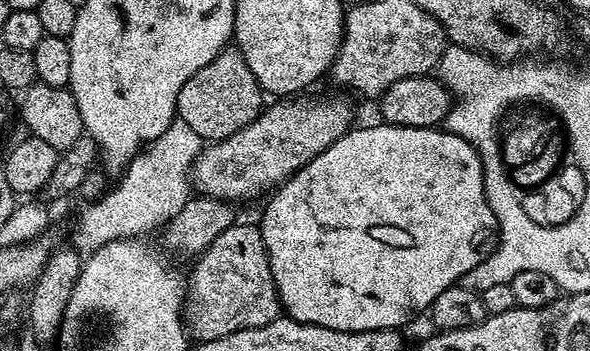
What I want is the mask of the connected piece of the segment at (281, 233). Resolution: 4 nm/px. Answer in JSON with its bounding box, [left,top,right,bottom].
[259,124,499,332]

